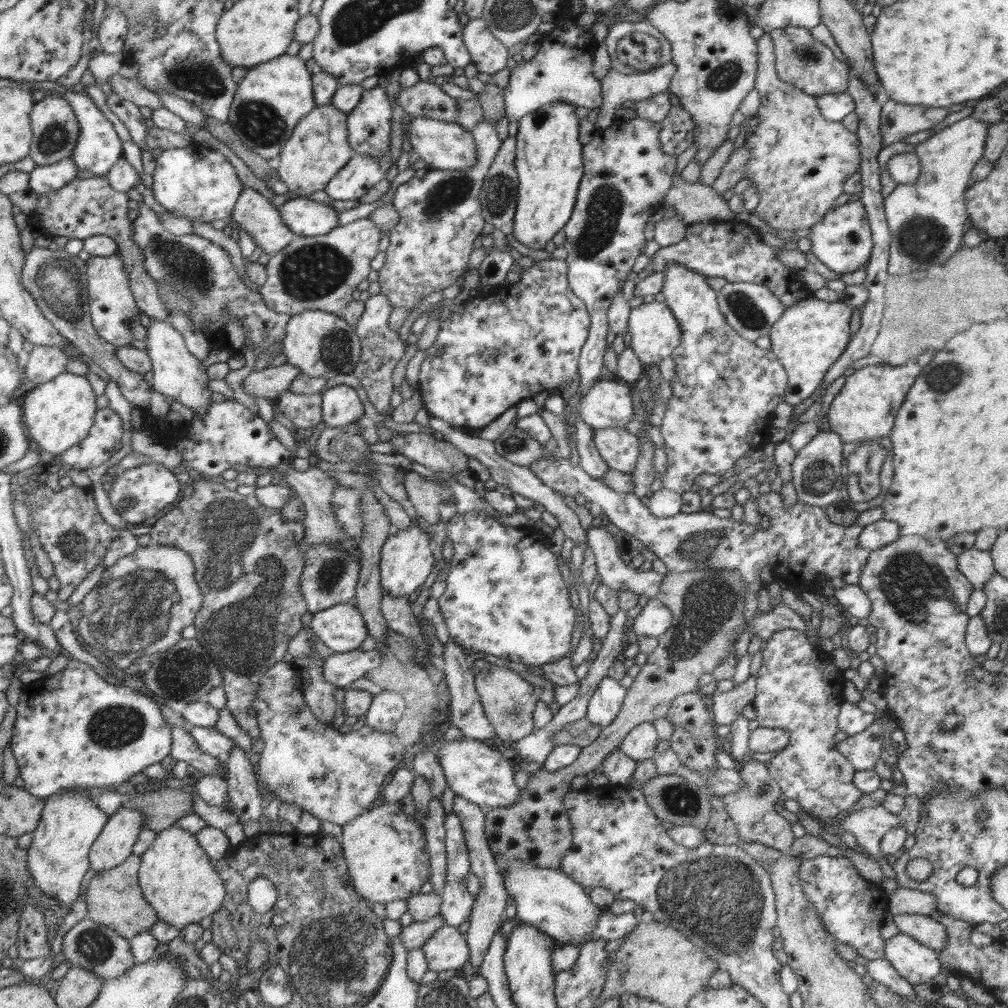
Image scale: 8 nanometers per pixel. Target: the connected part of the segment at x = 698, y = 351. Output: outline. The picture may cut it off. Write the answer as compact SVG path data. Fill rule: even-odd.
M668 264L663 271L661 292L666 300L664 303L678 319L681 337L679 345L671 352L676 363L676 375L670 382L672 395L659 428L664 438L663 450L668 464L661 480L663 487L682 493L696 489L694 476L704 472L720 477L733 468L736 460L748 450L763 450L771 440L774 409L786 394L787 372L770 349L759 348L754 341L740 336L726 322L717 303L718 292L707 284L706 276L690 271L681 264Z

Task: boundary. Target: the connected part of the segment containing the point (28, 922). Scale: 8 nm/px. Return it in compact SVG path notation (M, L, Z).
M26 904L22 908L17 925L17 959L13 959L14 969L21 968L26 960L52 954L44 915L34 908L34 904Z

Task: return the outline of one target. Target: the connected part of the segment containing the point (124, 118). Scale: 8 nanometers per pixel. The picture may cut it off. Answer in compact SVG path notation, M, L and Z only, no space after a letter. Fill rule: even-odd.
M118 93L107 94L105 101L108 108L125 124L134 144L140 148L141 154L144 154L145 147L148 147L146 145L147 127L144 125L139 106L129 100L120 98Z

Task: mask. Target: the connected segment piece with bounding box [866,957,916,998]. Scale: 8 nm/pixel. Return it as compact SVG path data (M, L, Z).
M884 957L878 960L871 960L866 964L867 973L874 981L880 982L904 998L914 998L915 990L913 984L910 984L905 978L902 978L898 971Z

